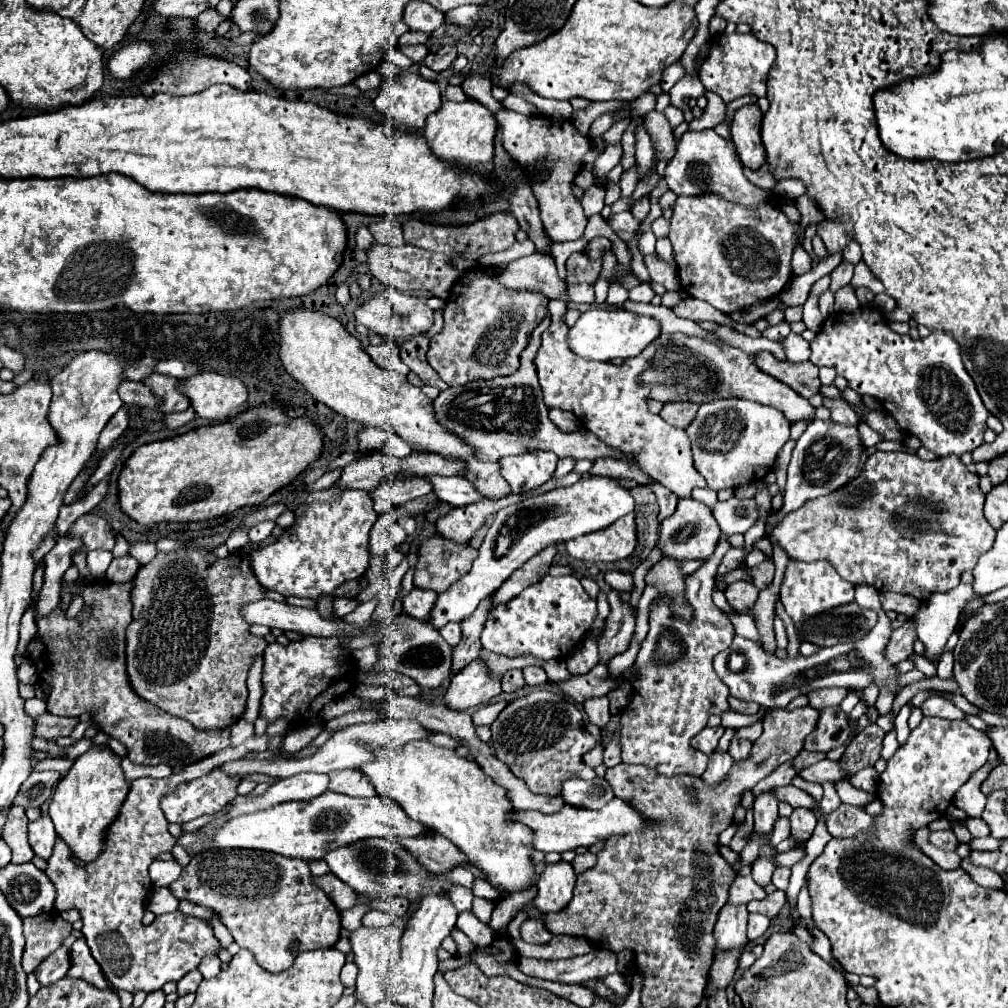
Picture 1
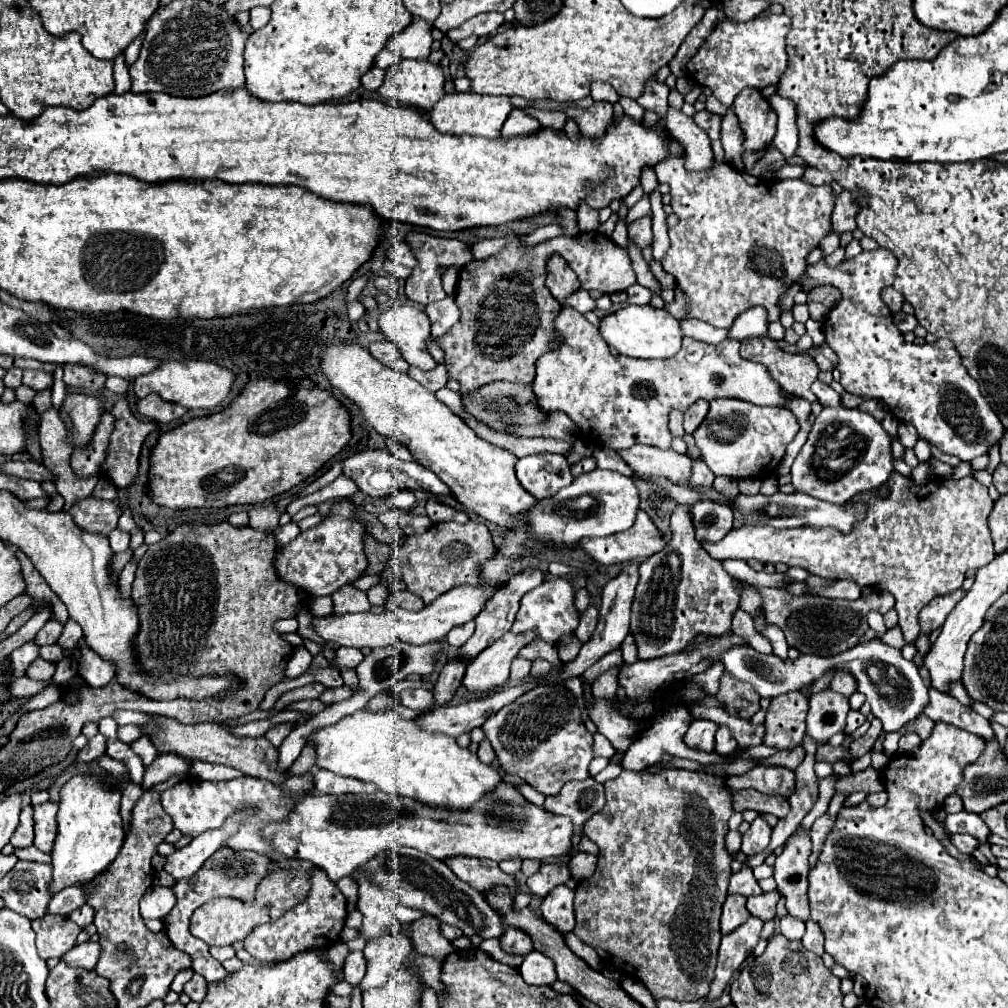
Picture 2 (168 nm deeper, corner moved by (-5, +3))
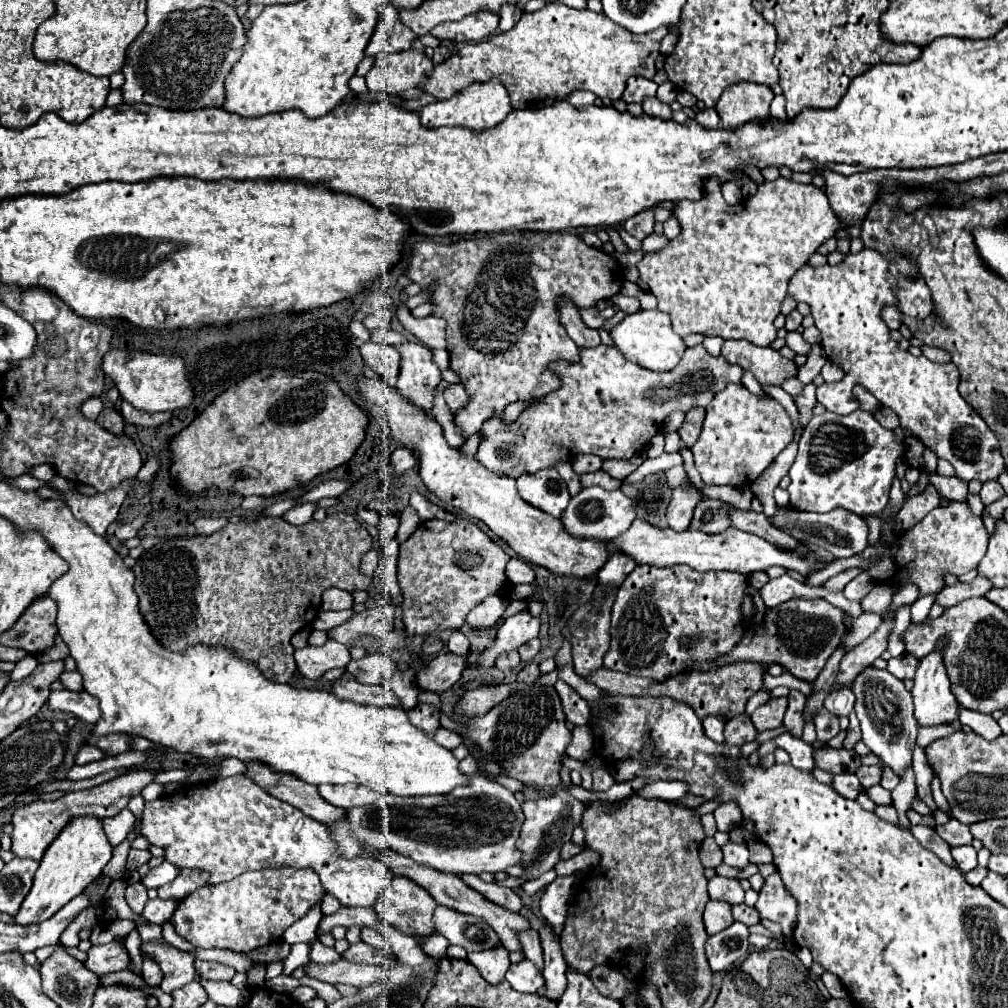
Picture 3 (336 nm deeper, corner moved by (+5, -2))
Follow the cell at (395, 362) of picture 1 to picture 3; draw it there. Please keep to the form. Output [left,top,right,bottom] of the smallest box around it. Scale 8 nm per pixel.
[360,342,400,378]

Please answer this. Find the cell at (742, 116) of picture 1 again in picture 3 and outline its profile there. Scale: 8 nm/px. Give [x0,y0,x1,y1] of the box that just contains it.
[716,82,774,128]

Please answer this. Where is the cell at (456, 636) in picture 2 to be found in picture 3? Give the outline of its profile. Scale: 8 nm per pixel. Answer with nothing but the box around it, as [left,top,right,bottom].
[448,630,470,656]

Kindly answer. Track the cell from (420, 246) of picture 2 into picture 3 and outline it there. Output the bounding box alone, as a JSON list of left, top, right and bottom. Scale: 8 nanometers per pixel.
[398,306,446,350]

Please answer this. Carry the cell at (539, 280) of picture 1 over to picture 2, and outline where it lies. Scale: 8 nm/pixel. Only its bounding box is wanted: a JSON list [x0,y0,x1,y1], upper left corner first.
[566,289,596,313]

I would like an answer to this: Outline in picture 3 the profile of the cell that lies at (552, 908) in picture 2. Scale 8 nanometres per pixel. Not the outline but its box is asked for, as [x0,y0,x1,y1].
[540,922,568,1002]

